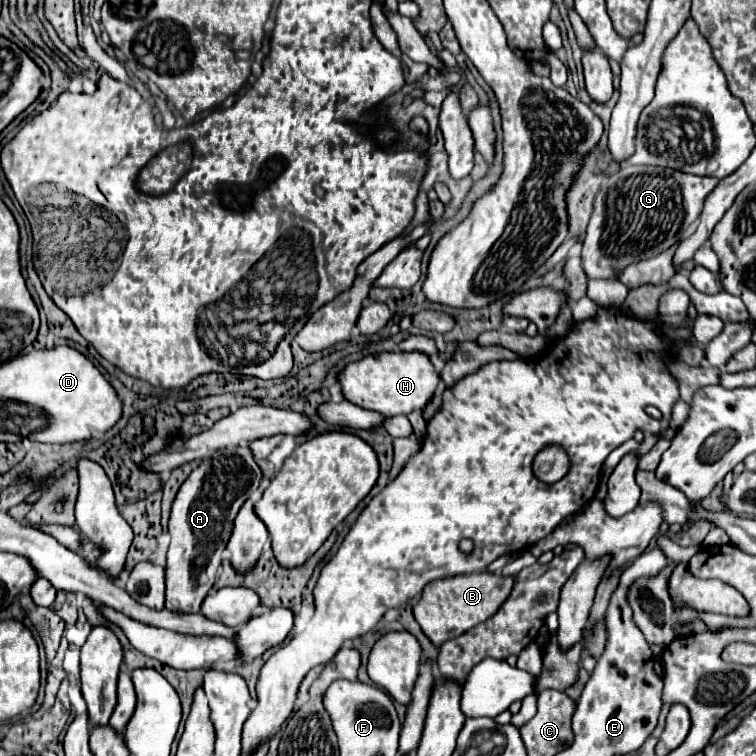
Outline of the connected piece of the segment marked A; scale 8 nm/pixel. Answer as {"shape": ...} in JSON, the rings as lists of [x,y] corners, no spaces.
{"shape":[[[240,445],[234,449],[234,453],[226,455],[216,455],[206,461],[202,461],[190,477],[182,483],[182,487],[176,493],[176,499],[170,509],[170,519],[168,519],[168,533],[172,537],[170,549],[168,549],[168,559],[166,559],[166,609],[176,611],[176,613],[198,613],[200,605],[212,589],[216,573],[222,563],[222,551],[230,539],[232,533],[232,523],[242,507],[242,503],[250,497],[250,491],[260,485],[262,471],[254,461],[254,455],[248,445]]]}

